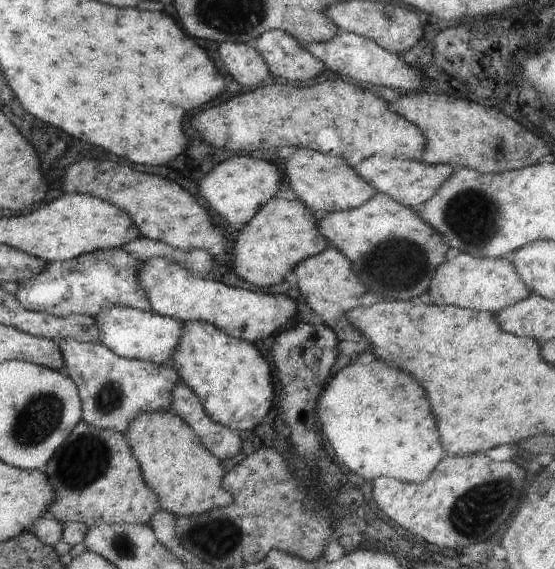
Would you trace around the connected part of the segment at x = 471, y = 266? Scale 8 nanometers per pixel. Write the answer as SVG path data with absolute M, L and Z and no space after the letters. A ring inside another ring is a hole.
M459 253L455 258L446 259L435 269L435 274L431 278L431 288L429 296L433 304L453 304L453 306L463 306L463 308L475 308L475 310L485 310L485 312L499 312L515 302L521 302L531 295L531 288L517 278L515 266L510 257L489 258L474 257L470 254Z

